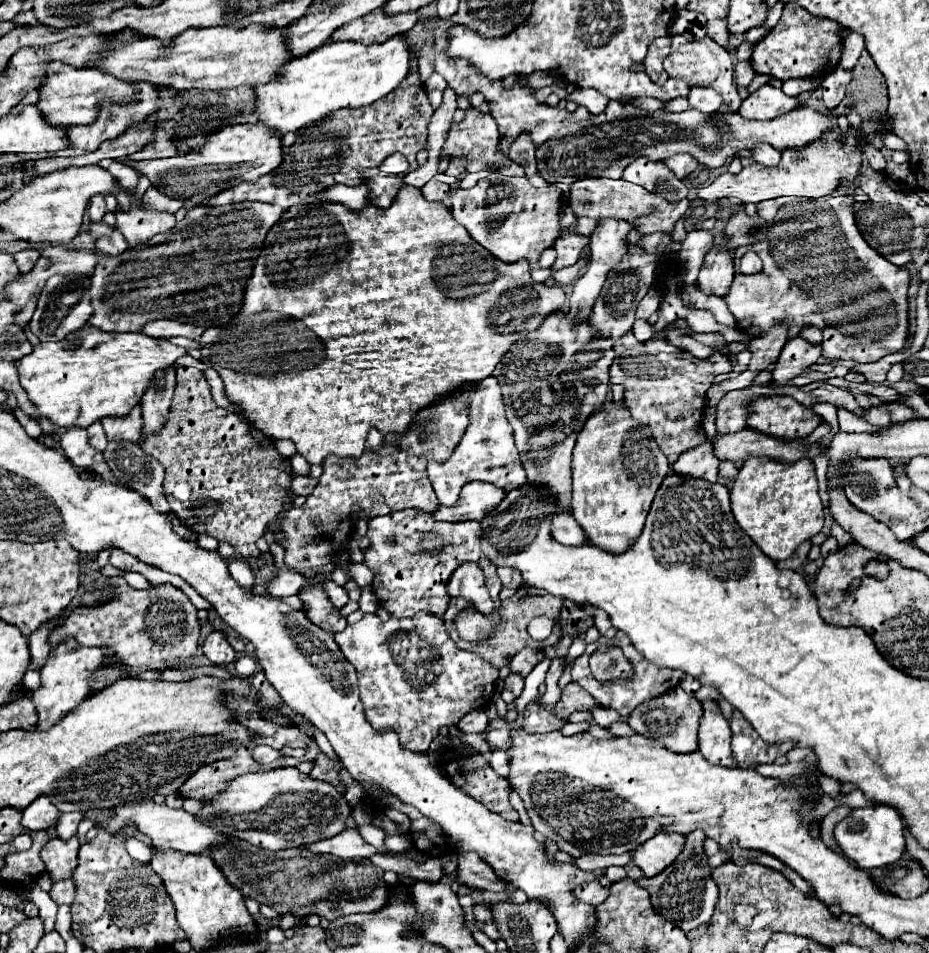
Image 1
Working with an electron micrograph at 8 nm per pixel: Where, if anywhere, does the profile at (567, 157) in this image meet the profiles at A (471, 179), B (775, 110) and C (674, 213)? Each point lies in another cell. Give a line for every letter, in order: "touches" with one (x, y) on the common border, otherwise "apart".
A: apart
B: touches (765, 119)
C: touches (596, 176)

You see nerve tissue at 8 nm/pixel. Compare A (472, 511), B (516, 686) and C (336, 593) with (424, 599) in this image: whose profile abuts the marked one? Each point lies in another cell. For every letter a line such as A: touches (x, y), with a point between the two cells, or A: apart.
A: touches (466, 520)
B: apart
C: apart

